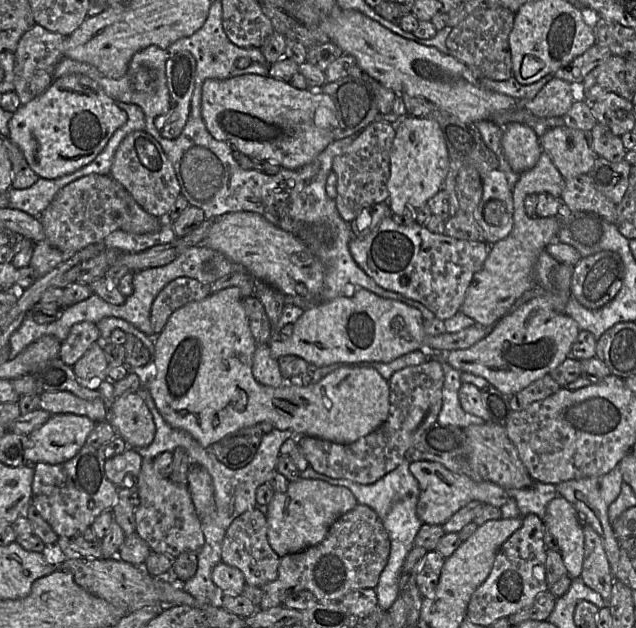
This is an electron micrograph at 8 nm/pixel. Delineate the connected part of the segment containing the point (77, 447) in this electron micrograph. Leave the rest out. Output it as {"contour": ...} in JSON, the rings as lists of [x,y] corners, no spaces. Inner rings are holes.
{"contour":[[[53,414],[28,435],[25,460],[32,465],[56,465],[72,459],[85,445],[95,424],[86,416]]]}

